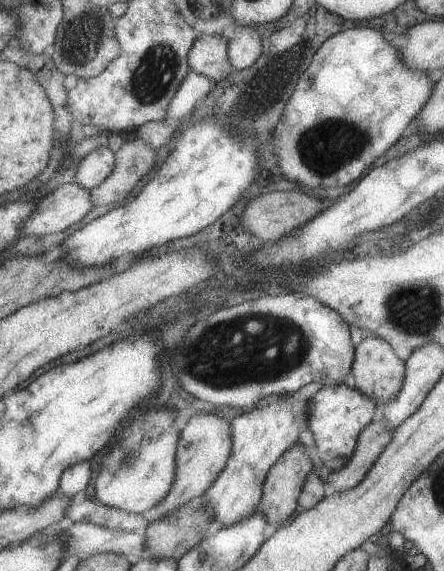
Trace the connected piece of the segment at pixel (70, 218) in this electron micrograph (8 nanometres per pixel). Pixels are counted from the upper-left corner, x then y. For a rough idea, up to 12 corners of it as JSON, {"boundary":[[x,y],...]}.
{"boundary":[[74,180],[48,192],[23,226],[27,236],[60,233],[95,203]]}

